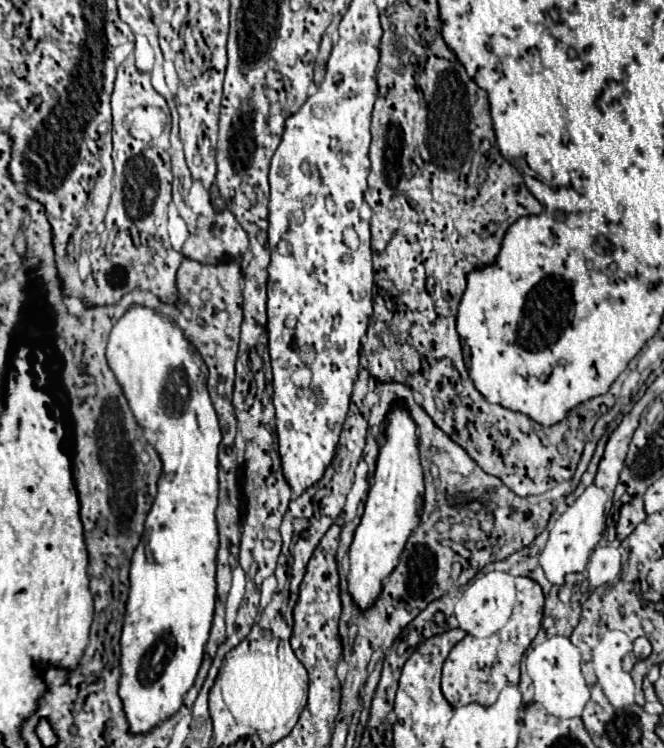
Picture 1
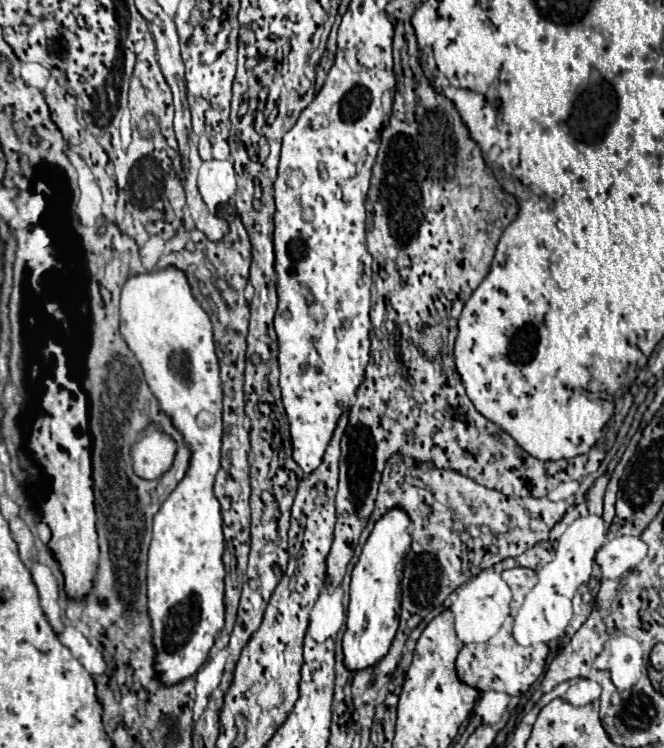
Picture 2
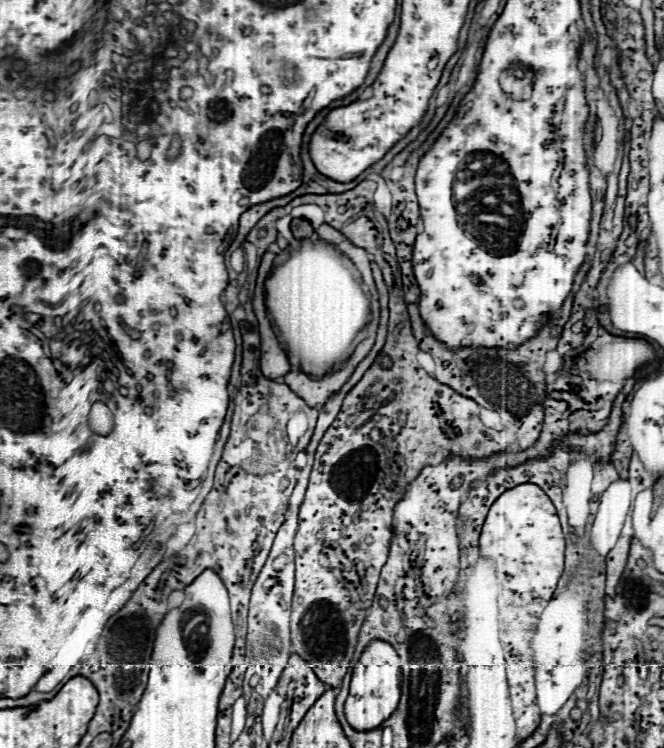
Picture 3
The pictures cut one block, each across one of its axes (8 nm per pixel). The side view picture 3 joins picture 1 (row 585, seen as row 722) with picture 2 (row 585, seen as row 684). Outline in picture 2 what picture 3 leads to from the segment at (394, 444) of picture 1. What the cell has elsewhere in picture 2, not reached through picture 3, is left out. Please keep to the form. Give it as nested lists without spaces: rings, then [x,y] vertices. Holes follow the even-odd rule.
[[[390,508],[380,520],[376,520],[362,554],[352,570],[350,582],[350,604],[346,614],[344,630],[344,664],[348,670],[364,670],[374,666],[386,656],[392,638],[398,630],[400,618],[400,582],[404,570],[404,556],[410,550],[412,536],[408,534],[410,516],[402,508]]]

